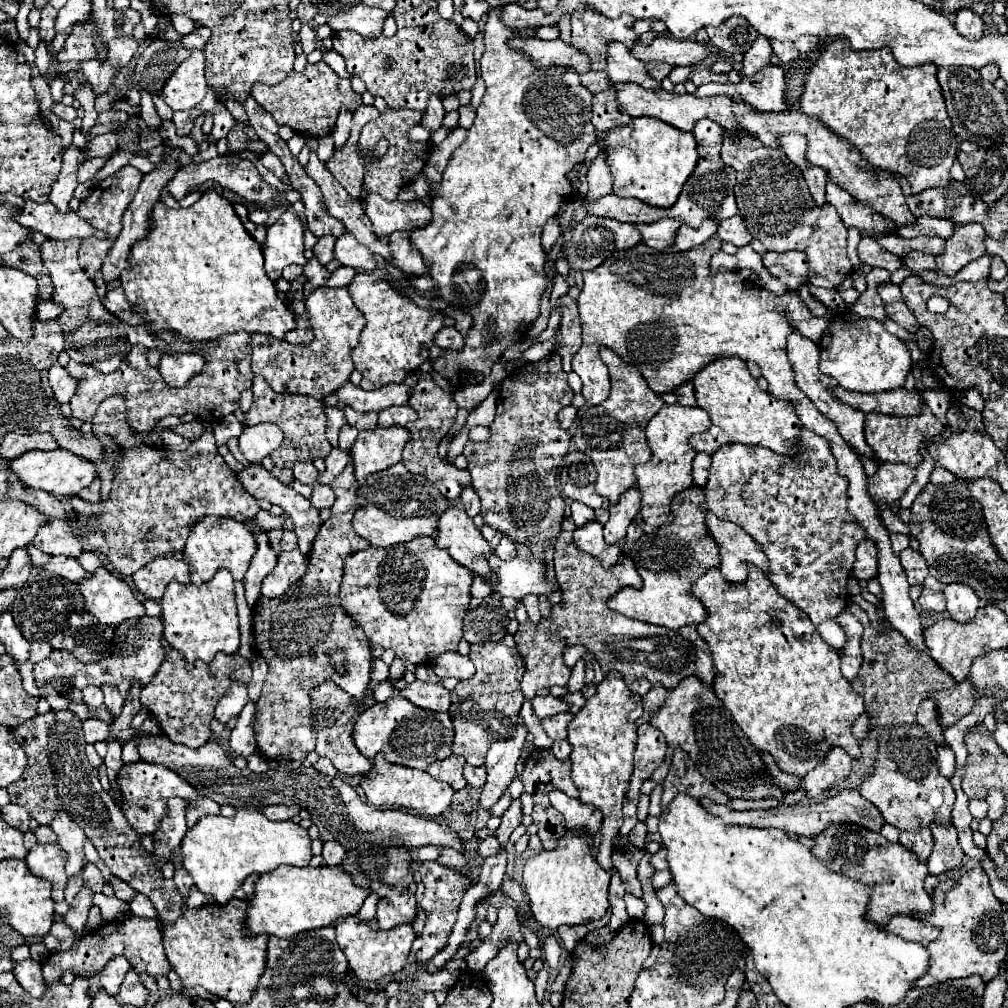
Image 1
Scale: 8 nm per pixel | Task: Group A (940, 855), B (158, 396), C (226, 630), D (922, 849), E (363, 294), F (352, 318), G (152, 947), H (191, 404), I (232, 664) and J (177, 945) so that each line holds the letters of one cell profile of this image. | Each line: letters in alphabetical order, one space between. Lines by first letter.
A
B H
C
D
E
F
G
I
J

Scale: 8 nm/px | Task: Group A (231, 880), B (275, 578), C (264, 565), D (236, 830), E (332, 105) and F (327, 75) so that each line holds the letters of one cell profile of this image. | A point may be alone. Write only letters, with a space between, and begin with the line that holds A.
A D
B
C
E F

